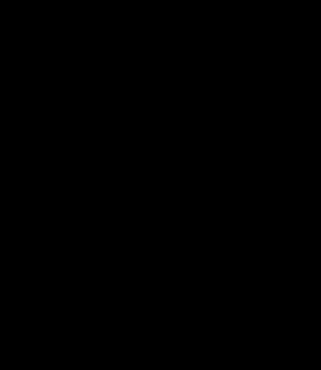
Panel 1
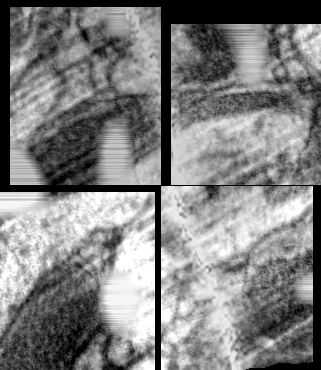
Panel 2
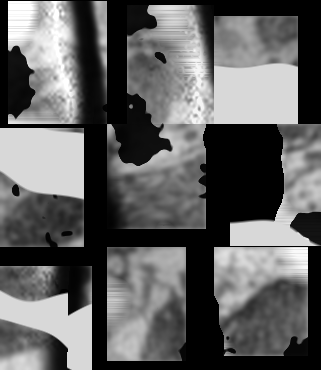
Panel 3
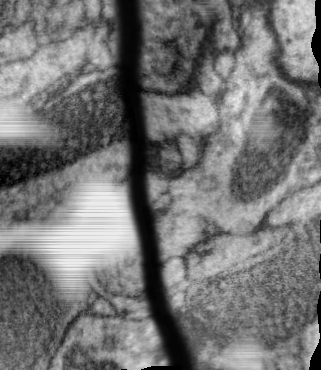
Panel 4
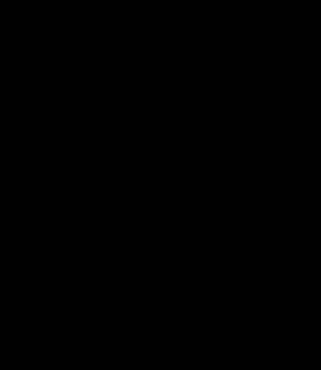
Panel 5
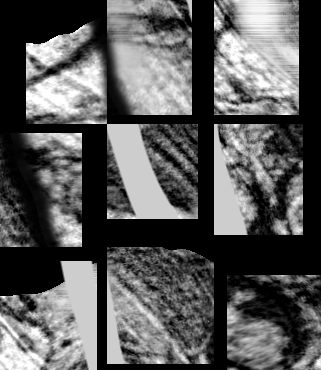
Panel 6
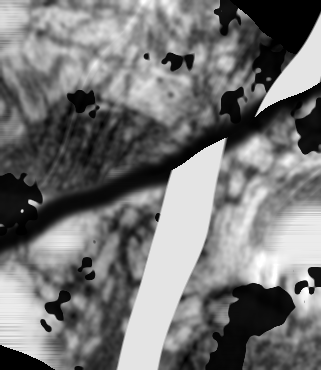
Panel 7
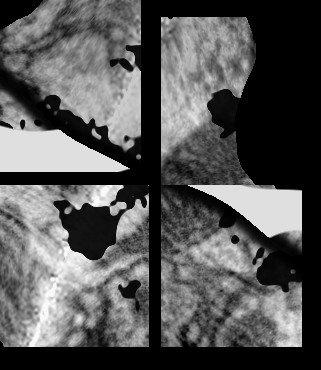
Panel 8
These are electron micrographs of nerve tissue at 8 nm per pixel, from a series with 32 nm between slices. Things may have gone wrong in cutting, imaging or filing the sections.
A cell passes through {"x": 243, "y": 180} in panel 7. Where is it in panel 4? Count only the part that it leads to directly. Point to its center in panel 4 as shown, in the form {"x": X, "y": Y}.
{"x": 191, "y": 150}

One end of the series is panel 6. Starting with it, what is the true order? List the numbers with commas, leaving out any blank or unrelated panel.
6, 3, 4, 7, 8, 2

